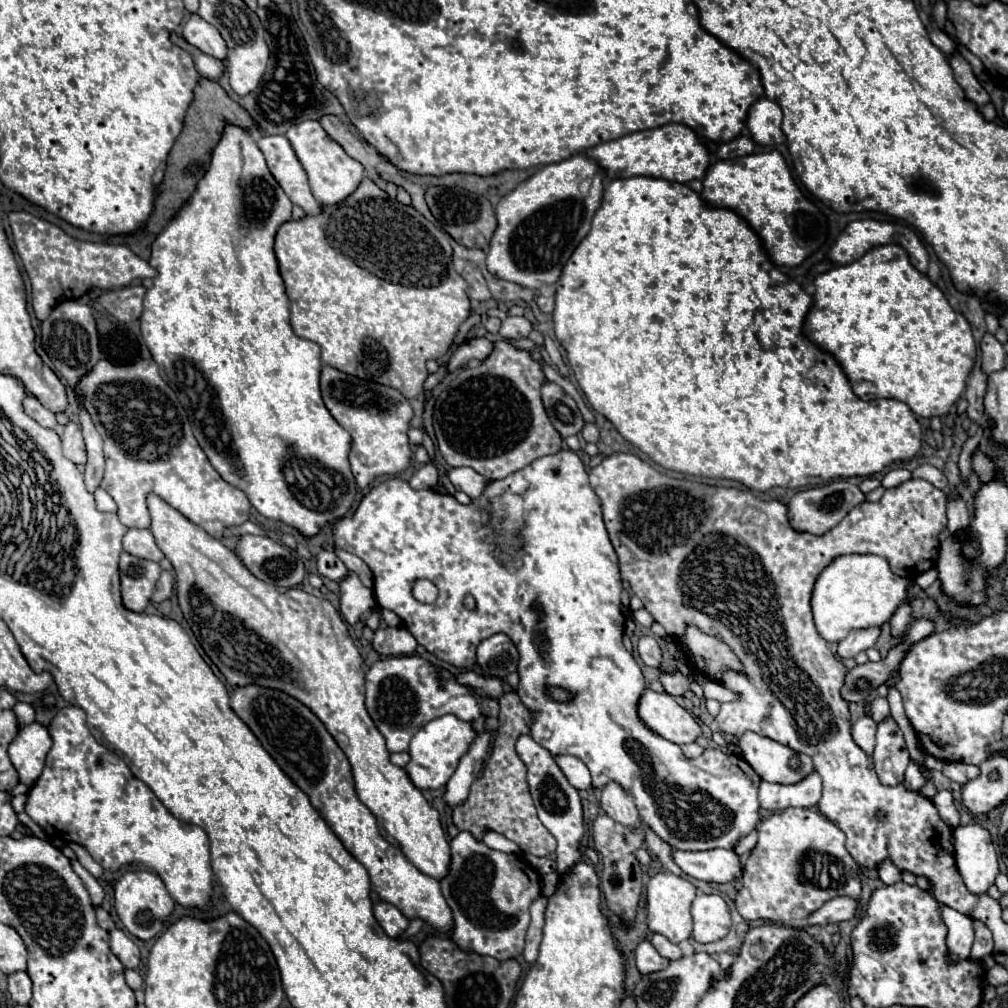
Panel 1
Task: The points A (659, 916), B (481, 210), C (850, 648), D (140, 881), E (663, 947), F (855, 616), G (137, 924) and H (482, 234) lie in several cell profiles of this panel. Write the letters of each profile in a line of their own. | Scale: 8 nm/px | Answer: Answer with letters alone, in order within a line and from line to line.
A
B H
C
D G
E
F

